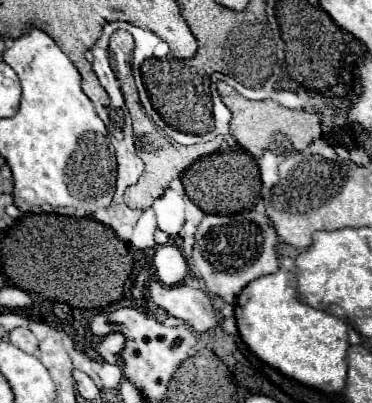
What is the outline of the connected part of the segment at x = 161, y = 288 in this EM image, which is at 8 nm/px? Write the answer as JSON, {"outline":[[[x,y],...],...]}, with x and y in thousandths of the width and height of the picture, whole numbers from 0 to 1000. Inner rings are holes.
{"outline":[[[430,695],[398,705],[398,734],[414,754],[441,764],[457,784],[495,794],[527,824],[559,824],[591,809],[608,829],[640,829],[629,784],[586,784],[548,720],[511,710],[446,710]]]}

